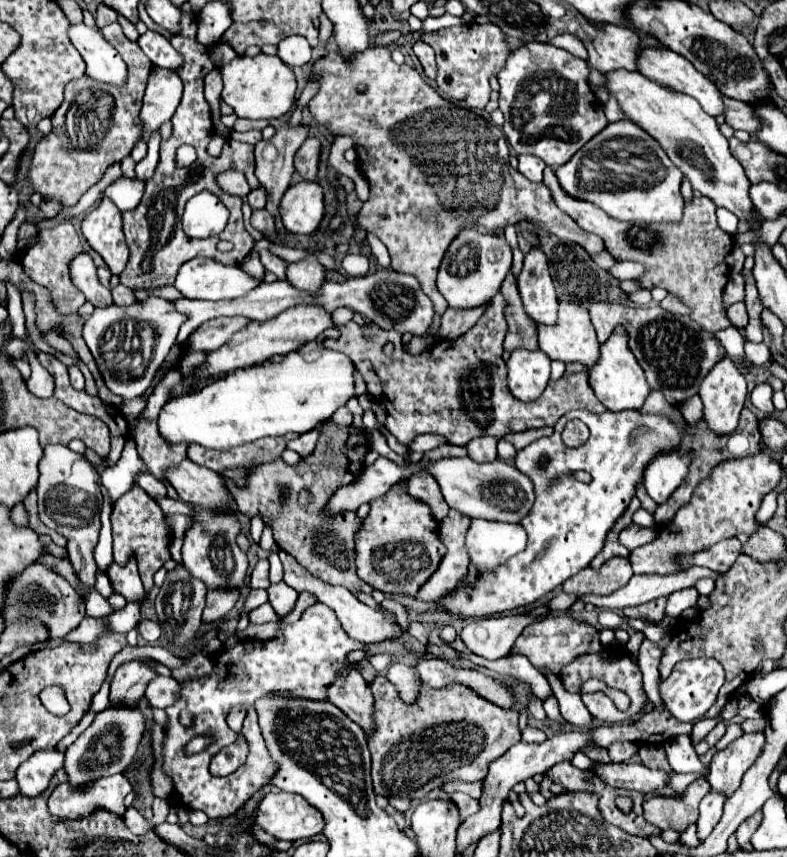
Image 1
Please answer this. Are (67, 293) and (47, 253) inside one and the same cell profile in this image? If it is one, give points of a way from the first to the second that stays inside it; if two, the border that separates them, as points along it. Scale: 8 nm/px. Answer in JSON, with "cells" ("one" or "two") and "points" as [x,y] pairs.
{"cells":"one","points":[[52,276]]}

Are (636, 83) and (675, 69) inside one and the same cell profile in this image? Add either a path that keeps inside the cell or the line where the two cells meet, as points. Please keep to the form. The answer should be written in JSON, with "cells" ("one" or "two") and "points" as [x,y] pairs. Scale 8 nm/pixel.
{"cells":"two","points":[[638,71],[643,76],[649,78],[649,80],[659,83],[663,88],[668,88],[673,92],[686,94],[694,98],[707,114]]}

